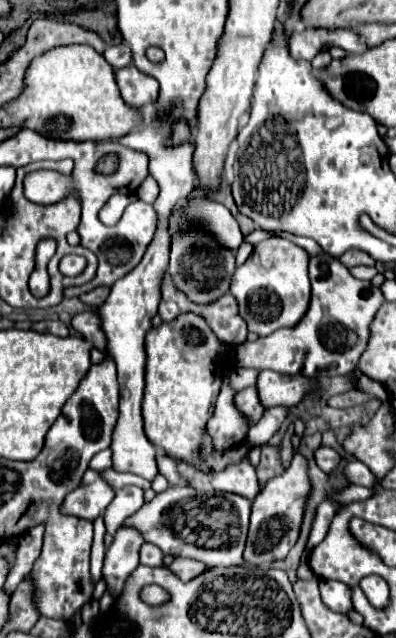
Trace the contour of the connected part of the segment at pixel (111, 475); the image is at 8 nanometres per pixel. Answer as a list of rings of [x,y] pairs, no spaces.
[[[106,469],[102,471],[102,477],[104,481],[108,481],[108,485],[112,485],[114,491],[126,487],[126,485],[138,485],[142,489],[148,489],[150,487],[150,481],[144,481],[142,477],[136,477],[136,475],[128,475],[128,473],[118,473],[114,469]]]

